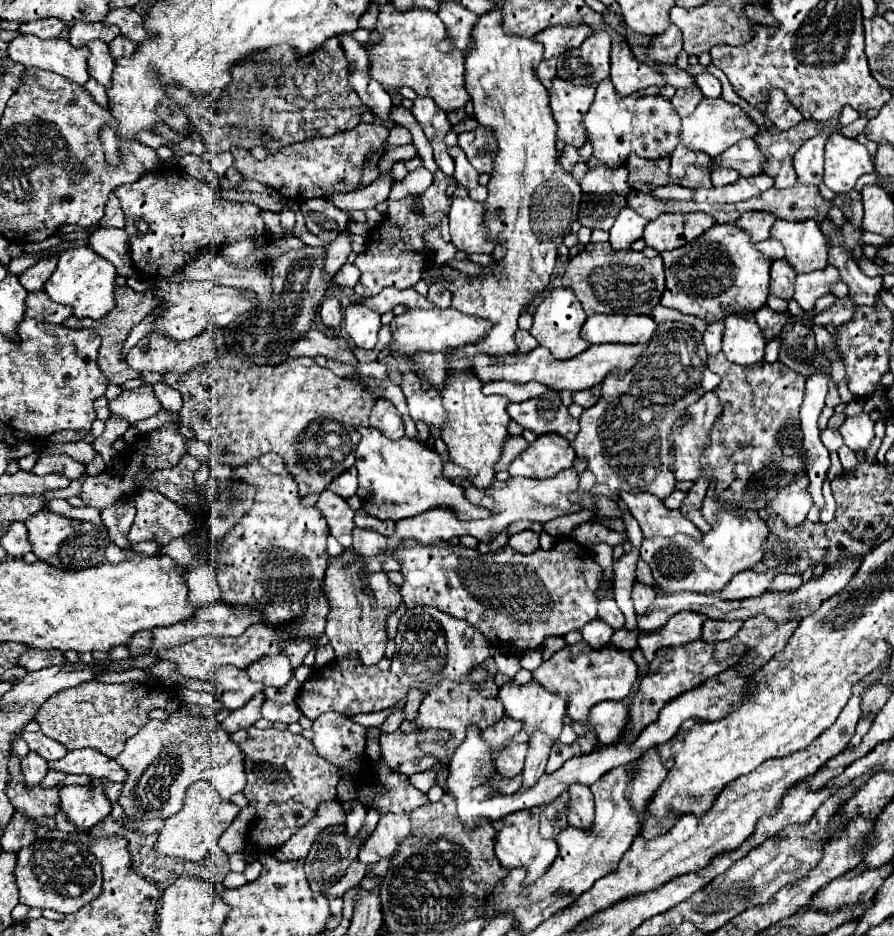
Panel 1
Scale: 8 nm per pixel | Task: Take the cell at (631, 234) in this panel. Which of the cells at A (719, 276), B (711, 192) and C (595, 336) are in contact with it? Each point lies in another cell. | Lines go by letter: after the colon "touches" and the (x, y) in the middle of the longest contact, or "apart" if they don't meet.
A: apart
B: apart
C: apart

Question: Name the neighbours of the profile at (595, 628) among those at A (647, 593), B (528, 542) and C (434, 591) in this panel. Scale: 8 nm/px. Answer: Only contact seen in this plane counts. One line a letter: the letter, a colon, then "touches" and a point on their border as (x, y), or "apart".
A: apart
B: apart
C: touches (589, 621)

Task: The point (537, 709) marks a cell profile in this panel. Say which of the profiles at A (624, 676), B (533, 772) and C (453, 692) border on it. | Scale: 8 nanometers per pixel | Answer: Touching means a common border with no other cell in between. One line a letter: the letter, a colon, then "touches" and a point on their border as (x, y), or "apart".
A: touches (553, 693)
B: touches (543, 736)
C: touches (501, 701)

